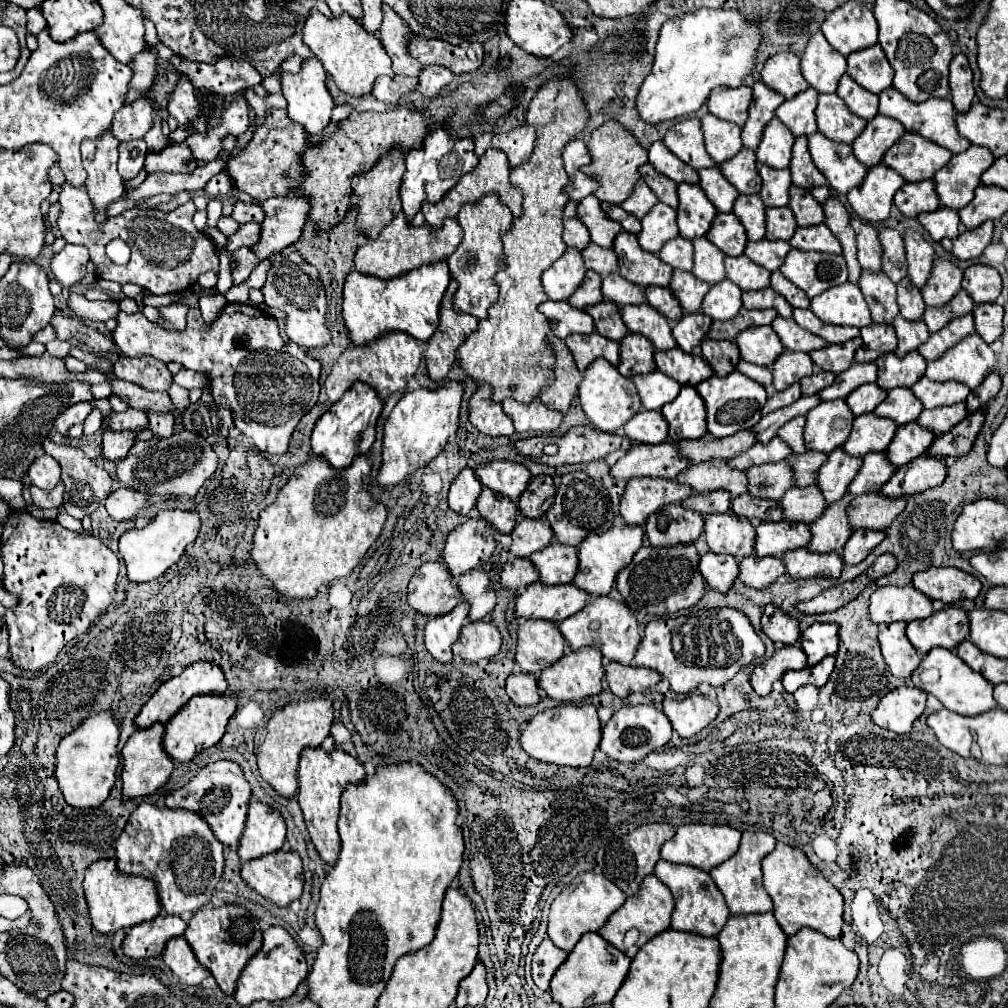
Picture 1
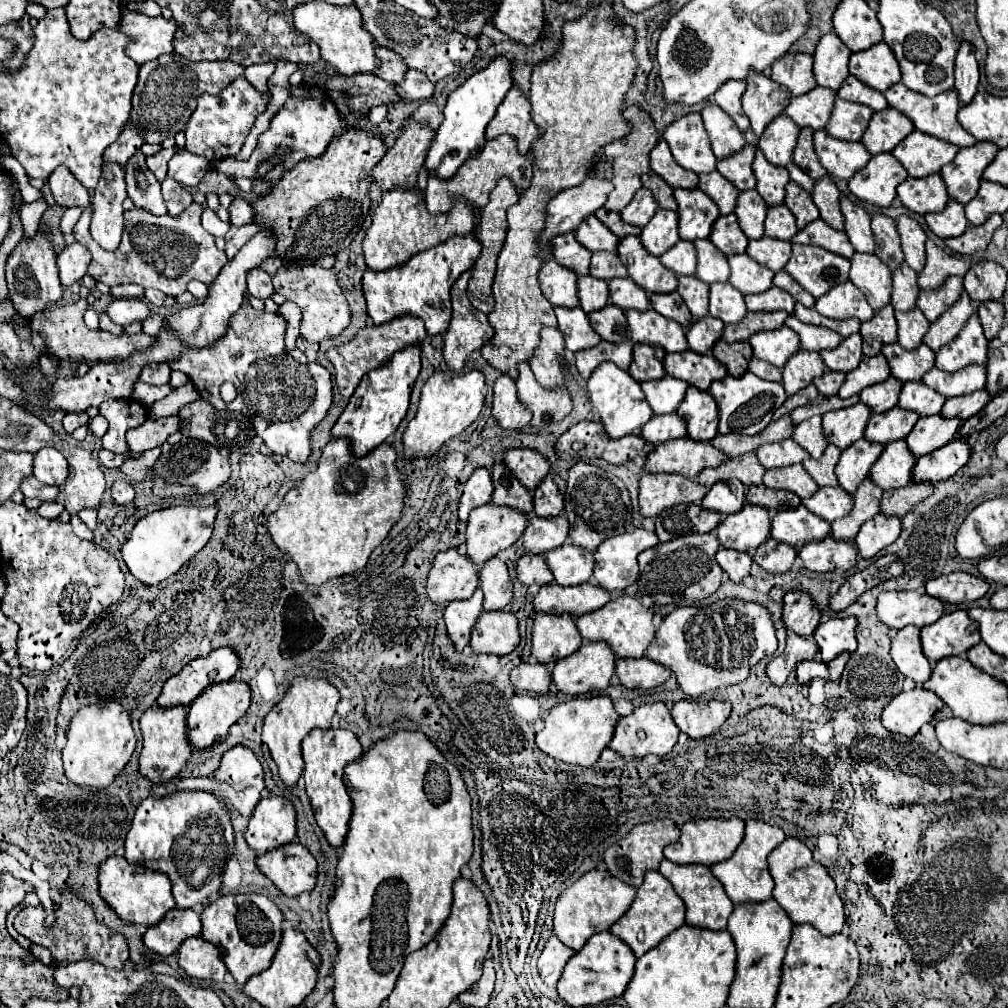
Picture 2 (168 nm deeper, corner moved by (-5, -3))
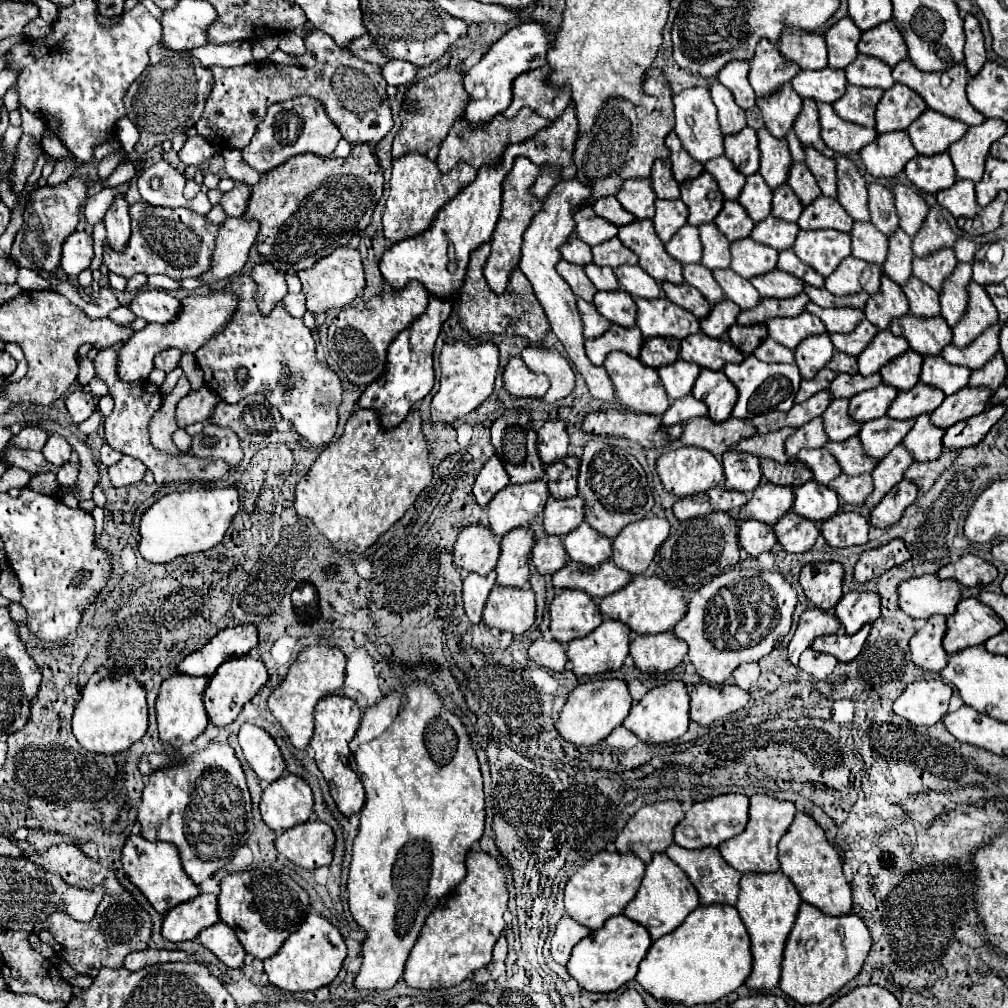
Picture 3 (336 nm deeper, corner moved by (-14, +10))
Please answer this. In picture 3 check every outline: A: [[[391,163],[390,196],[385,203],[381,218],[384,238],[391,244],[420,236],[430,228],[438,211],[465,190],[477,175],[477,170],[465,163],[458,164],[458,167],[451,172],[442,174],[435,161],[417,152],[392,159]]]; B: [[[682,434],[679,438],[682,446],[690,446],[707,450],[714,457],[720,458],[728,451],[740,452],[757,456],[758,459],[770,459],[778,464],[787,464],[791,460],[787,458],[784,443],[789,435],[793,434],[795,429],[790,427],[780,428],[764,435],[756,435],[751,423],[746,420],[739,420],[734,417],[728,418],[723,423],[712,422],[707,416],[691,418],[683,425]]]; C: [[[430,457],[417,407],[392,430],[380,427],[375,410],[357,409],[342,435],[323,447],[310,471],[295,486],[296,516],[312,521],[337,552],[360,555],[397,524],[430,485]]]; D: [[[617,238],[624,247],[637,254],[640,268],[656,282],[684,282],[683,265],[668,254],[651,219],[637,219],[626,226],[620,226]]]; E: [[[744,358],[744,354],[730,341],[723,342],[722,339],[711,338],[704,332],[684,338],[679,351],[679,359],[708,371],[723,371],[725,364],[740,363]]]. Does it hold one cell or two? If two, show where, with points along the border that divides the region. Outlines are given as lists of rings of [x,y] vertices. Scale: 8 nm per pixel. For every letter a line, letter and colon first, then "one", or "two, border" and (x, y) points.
A: one
B: two, border (755, 435), (741, 438), (730, 449)
C: one
D: one
E: one

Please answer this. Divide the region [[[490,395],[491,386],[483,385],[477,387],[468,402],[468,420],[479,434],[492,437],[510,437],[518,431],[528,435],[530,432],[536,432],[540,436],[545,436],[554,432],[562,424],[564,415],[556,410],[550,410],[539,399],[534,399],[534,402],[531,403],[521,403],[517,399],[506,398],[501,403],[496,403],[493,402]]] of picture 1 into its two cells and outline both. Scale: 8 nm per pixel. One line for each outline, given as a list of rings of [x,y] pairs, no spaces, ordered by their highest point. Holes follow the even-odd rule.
[[[491,386],[477,387],[468,402],[468,420],[479,434],[492,437],[512,436],[517,432],[501,403],[493,402]]]
[[[506,398],[501,402],[506,416],[512,420],[516,431],[530,434],[536,432],[540,436],[549,435],[562,424],[564,415],[550,410],[541,400],[534,399],[531,403],[521,403],[514,398]]]

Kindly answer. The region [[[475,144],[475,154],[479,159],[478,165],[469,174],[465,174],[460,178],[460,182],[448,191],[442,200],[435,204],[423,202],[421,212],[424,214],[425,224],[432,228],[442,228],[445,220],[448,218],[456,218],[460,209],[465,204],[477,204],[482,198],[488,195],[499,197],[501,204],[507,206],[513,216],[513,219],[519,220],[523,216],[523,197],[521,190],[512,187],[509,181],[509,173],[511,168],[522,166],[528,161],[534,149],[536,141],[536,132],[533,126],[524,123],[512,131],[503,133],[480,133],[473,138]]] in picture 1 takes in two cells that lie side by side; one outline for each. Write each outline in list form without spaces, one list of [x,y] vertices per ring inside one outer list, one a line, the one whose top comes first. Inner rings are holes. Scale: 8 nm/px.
[[[524,123],[508,132],[477,134],[473,141],[478,159],[488,150],[496,149],[506,154],[511,168],[516,168],[525,164],[532,155],[536,132],[533,126]]]
[[[491,149],[486,152],[478,161],[478,165],[474,170],[471,170],[469,174],[465,174],[463,178],[460,178],[460,182],[448,191],[442,200],[435,204],[423,202],[421,206],[421,212],[424,214],[425,224],[432,228],[442,228],[445,220],[448,218],[456,218],[460,209],[465,204],[477,204],[482,198],[488,195],[495,195],[499,197],[501,204],[507,206],[513,216],[513,219],[519,220],[523,216],[523,197],[521,190],[512,187],[512,183],[509,181],[509,173],[511,167],[509,166],[508,158],[504,152],[500,150]]]

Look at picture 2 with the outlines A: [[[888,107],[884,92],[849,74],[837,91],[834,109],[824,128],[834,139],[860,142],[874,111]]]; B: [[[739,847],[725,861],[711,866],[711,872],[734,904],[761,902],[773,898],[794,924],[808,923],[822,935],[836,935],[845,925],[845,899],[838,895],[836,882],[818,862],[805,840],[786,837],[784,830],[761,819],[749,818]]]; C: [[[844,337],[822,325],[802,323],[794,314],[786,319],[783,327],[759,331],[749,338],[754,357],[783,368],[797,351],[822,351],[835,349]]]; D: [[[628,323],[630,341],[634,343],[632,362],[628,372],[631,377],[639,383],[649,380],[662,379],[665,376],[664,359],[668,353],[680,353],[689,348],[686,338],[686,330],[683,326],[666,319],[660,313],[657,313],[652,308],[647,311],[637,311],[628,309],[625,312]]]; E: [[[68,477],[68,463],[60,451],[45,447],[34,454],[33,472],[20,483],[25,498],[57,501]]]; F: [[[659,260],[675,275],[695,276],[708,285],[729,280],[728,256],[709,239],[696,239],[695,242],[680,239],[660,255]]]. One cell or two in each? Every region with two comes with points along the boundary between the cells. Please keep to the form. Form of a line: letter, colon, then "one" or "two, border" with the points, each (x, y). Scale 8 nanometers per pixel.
A: two, border (837, 96), (866, 104), (873, 112)
B: two, border (786, 837), (767, 856), (767, 868), (773, 882), (772, 897)
C: two, border (783, 324), (787, 324), (796, 333), (801, 348)
D: two, border (634, 344), (654, 344), (660, 346), (666, 353)
E: two, border (32, 473), (42, 482), (56, 485), (60, 488)
F: two, border (694, 242), (696, 253), (695, 275)

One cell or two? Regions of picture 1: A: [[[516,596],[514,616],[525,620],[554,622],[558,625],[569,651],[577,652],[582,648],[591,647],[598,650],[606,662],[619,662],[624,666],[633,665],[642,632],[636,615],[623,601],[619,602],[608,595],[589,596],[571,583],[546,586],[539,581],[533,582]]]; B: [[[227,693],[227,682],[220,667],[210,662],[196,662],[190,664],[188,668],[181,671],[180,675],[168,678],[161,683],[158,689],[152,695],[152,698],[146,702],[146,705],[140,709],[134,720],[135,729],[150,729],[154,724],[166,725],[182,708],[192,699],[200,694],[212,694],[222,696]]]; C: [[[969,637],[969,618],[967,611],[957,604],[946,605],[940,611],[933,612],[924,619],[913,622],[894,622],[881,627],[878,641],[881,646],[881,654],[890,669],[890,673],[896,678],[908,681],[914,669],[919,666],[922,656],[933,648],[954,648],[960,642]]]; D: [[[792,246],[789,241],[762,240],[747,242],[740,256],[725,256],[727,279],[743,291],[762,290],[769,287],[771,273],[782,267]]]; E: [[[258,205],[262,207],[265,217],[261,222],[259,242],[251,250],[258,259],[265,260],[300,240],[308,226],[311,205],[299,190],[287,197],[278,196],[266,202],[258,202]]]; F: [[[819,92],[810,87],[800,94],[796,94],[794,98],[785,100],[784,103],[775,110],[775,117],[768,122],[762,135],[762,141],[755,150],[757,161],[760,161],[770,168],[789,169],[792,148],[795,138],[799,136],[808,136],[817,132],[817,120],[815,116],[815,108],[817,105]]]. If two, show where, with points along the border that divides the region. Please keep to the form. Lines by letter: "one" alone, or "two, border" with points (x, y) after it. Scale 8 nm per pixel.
A: two, border (590, 596), (580, 609), (566, 617), (558, 625)
B: one
C: two, border (907, 623), (907, 639), (922, 655)
D: two, border (743, 252), (756, 263), (770, 273)
E: one
F: two, border (775, 117), (785, 126), (795, 137)

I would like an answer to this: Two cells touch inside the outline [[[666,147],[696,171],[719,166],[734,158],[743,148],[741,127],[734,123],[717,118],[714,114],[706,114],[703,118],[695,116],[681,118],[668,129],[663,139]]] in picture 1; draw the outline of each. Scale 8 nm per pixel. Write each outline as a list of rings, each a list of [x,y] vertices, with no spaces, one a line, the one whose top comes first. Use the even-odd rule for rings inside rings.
[[[710,113],[701,118],[701,124],[706,152],[716,166],[740,153],[743,148],[741,127]]]
[[[691,116],[681,118],[668,129],[663,139],[666,147],[696,171],[716,166],[705,149],[701,120]]]

